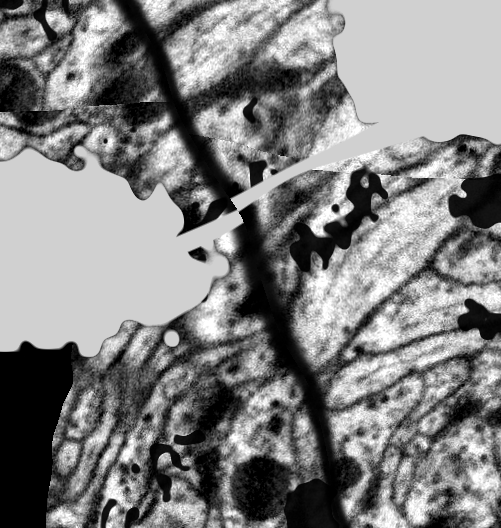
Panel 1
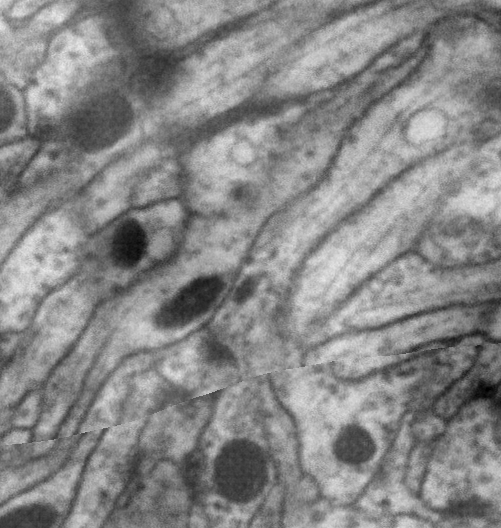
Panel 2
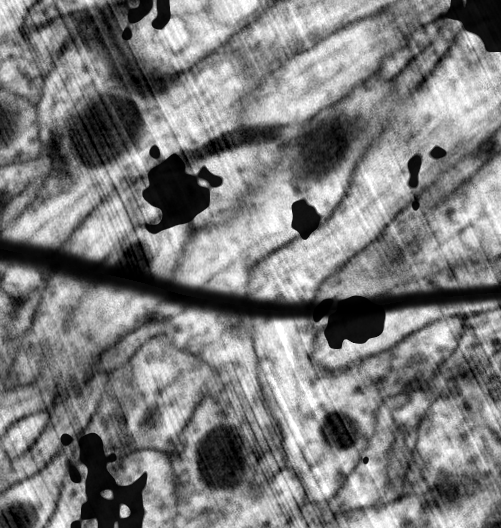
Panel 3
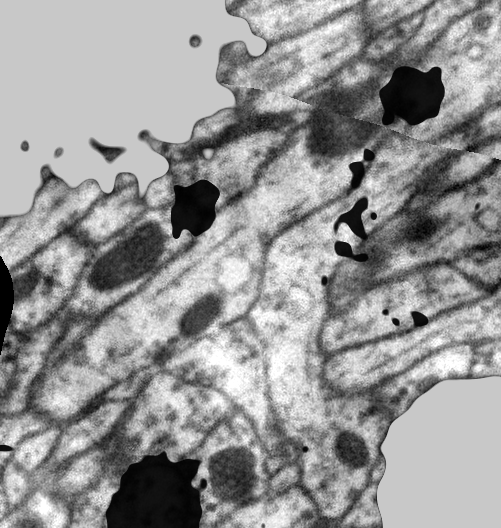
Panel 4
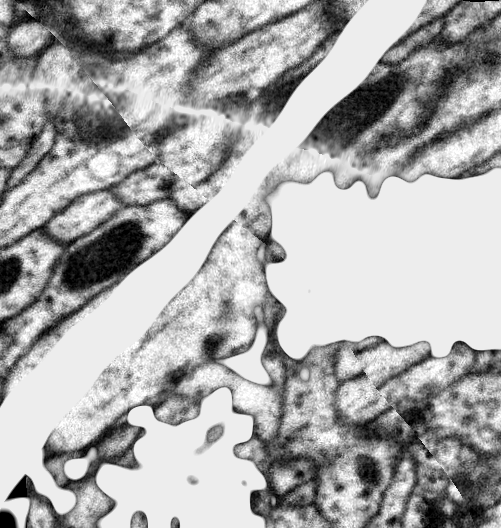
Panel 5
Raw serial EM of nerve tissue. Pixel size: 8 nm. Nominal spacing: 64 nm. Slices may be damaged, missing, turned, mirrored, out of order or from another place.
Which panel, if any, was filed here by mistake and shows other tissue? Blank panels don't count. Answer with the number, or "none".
none

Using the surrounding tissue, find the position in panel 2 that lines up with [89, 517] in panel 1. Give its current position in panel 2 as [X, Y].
[70, 499]

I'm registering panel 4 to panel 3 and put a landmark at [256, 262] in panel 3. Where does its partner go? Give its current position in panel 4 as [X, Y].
[274, 237]

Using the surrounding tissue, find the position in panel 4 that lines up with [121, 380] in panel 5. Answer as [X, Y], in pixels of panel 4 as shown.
[101, 358]

